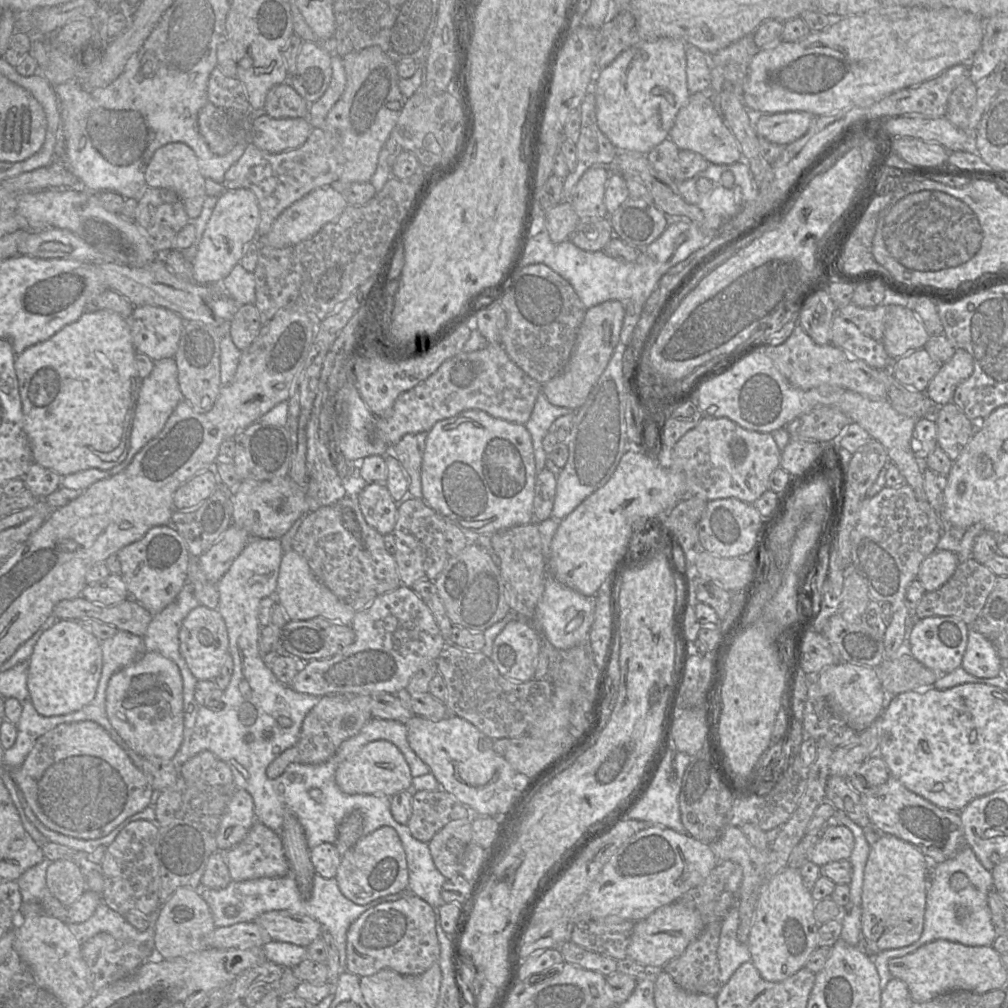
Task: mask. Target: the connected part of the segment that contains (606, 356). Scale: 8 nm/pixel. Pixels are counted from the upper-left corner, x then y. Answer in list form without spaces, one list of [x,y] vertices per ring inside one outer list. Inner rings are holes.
[[[609,300],[586,309],[571,356],[563,370],[541,384],[541,391],[554,406],[577,410],[605,370],[620,338],[625,309],[618,300]]]

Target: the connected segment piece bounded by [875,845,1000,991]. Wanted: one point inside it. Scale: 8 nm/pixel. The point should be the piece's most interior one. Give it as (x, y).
(963, 916)

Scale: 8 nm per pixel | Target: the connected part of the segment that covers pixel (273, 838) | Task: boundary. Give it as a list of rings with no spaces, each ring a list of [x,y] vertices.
[[[255,820],[245,838],[229,850],[222,852],[232,881],[242,882],[258,878],[279,878],[290,873],[279,833]]]

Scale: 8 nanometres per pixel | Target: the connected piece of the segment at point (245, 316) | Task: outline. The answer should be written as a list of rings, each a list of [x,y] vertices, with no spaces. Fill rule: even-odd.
[[[254,304],[240,305],[229,324],[229,335],[235,346],[243,351],[258,336],[262,324]]]

